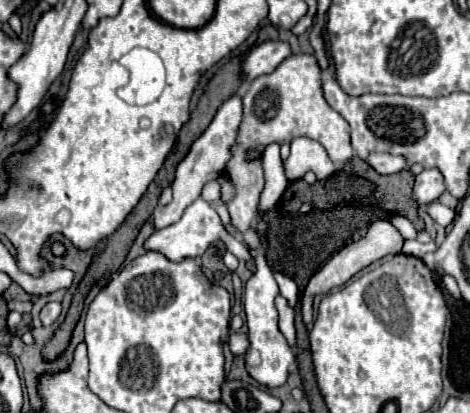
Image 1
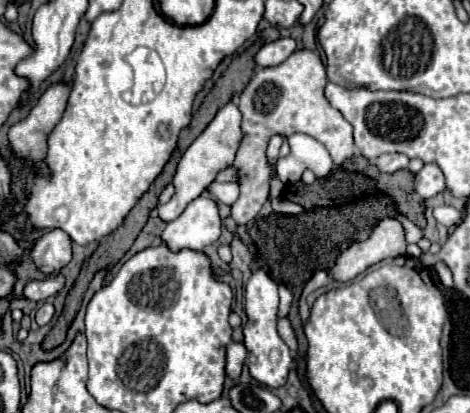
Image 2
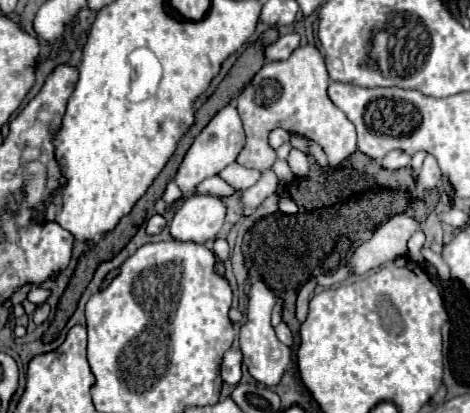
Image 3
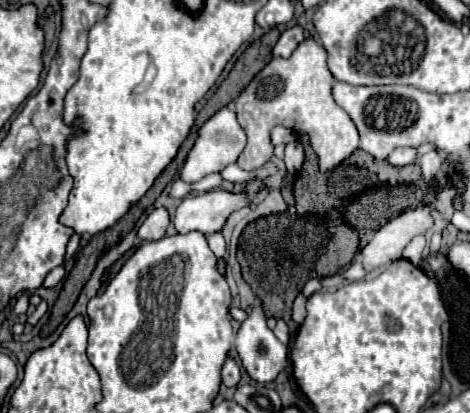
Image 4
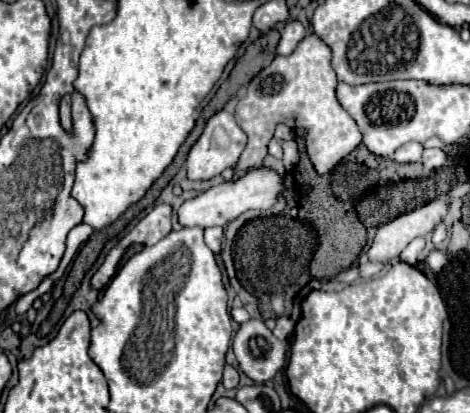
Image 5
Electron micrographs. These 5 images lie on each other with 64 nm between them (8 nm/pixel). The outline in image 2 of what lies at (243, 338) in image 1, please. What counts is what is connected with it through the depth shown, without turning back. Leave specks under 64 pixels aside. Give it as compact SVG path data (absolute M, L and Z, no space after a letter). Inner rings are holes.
M232 342L226 348L226 374L230 380L238 380L242 372L242 364L246 358L246 348L240 342Z

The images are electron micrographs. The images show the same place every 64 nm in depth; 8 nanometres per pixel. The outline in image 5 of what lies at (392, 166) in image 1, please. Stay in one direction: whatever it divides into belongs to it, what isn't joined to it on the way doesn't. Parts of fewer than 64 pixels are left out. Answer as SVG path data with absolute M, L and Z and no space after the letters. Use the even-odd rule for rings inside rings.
M410 142L410 144L404 144L400 146L396 152L394 152L394 160L404 164L404 162L420 162L422 158L422 144L420 142Z

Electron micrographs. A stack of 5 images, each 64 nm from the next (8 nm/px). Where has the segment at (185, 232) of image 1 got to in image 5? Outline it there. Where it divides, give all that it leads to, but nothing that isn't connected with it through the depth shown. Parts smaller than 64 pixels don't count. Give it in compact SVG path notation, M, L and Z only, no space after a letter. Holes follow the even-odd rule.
M260 166L260 168L252 168L248 172L244 172L238 178L226 180L222 184L212 186L210 190L202 192L200 196L186 200L180 210L178 210L178 220L182 226L200 226L200 228L208 228L208 226L226 226L230 220L238 218L240 214L248 212L248 210L268 210L272 208L280 196L284 196L286 188L284 188L284 176L280 176L276 170Z

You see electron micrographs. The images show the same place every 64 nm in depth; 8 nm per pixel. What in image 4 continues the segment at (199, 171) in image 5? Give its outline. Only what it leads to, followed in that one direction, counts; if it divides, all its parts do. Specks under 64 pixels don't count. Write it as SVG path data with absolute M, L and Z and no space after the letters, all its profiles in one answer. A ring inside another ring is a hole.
M222 108L210 120L206 120L204 126L200 128L192 150L188 152L186 164L180 170L180 178L184 182L198 182L198 180L202 180L208 174L222 172L228 164L238 160L238 156L244 150L244 146L246 146L246 134L244 134L244 130L240 128L240 124L236 120L236 112L230 110L230 108Z

